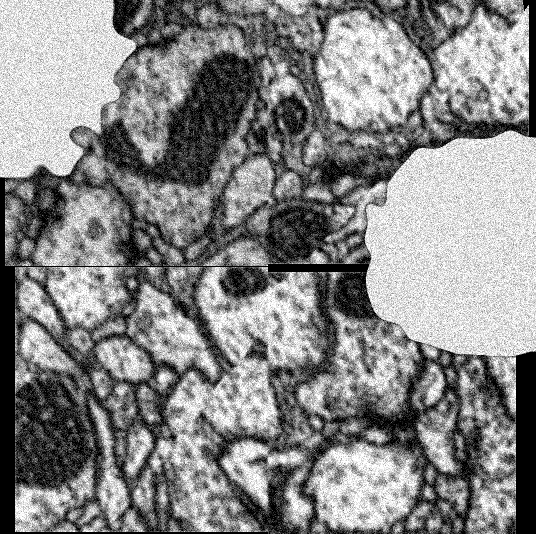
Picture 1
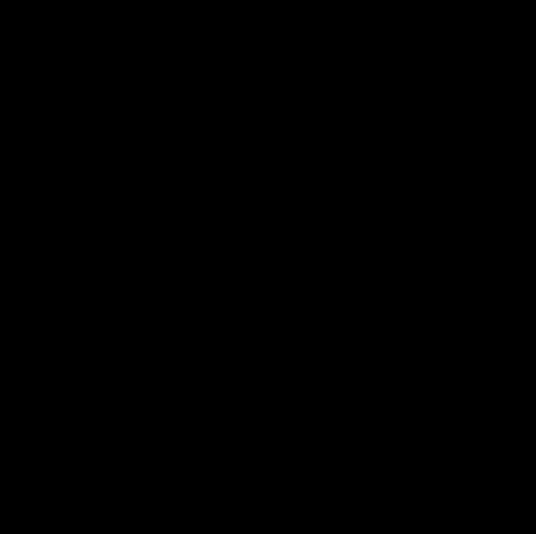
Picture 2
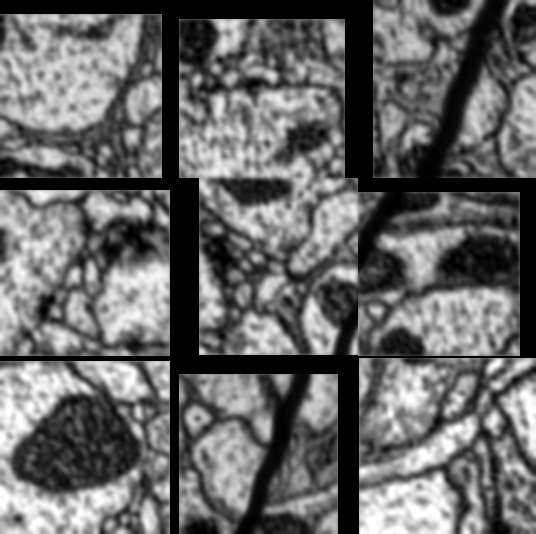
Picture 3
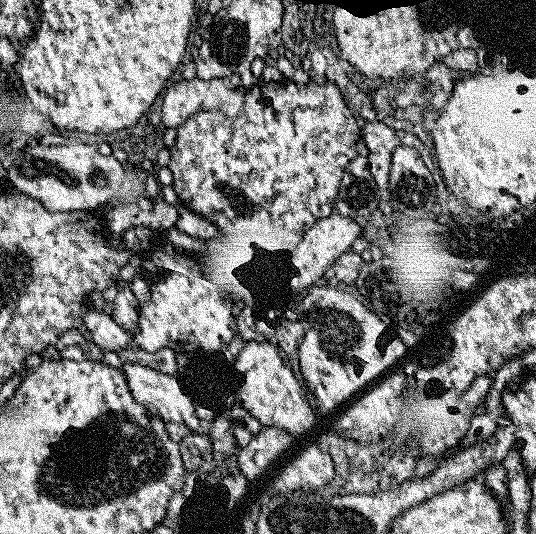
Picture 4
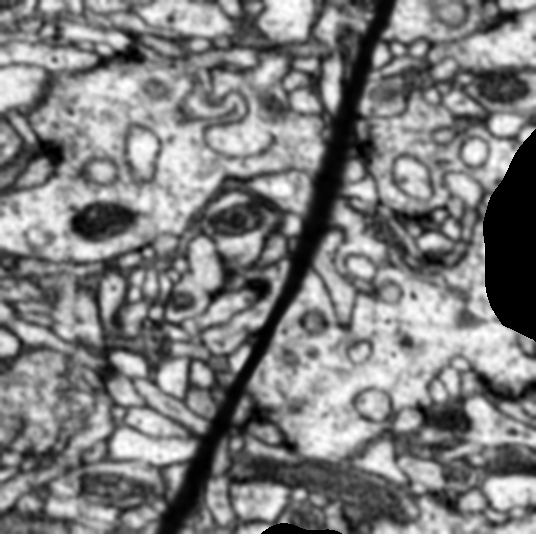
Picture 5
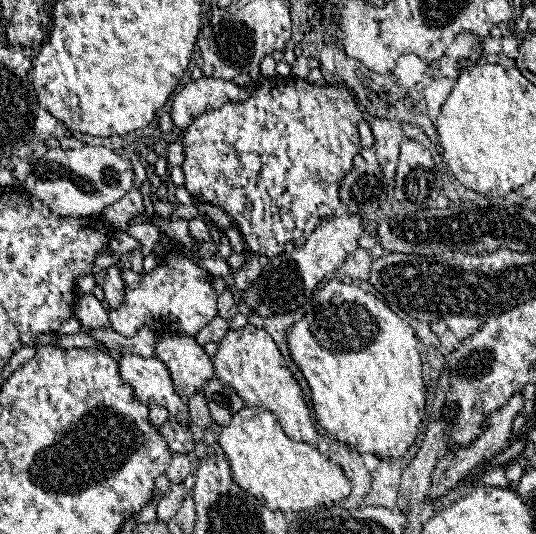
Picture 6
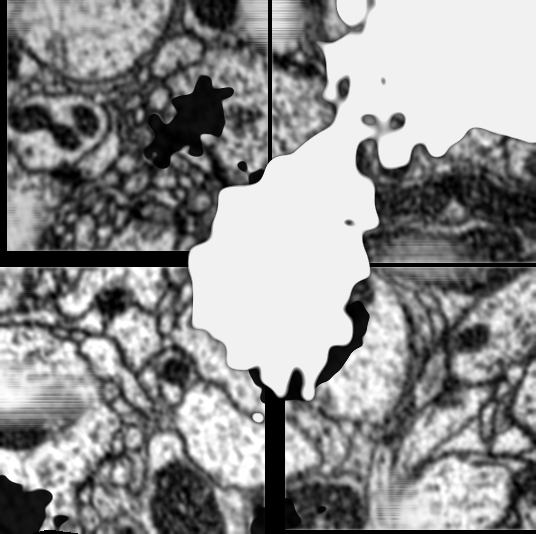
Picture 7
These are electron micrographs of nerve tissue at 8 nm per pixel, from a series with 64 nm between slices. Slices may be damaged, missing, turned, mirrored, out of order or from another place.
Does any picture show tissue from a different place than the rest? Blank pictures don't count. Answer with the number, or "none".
5

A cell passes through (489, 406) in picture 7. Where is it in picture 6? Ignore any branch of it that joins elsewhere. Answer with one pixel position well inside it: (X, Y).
(514, 471)

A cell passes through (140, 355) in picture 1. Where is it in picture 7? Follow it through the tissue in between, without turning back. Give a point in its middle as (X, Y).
(137, 336)

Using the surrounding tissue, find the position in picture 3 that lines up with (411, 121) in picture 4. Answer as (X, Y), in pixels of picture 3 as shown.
(424, 104)

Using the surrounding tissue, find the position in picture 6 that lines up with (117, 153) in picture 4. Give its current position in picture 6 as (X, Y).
(129, 154)

